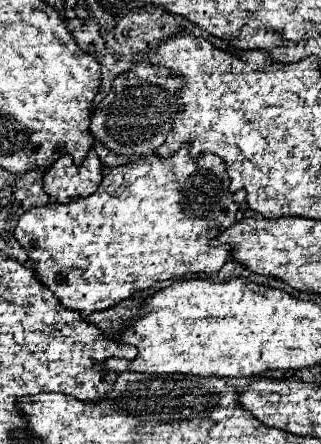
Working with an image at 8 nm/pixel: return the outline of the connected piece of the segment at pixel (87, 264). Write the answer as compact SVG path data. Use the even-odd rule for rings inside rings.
M184 144L170 158L152 154L112 168L102 178L98 190L86 198L68 204L52 202L28 210L18 220L14 236L28 250L30 260L36 262L40 282L46 284L64 306L88 316L130 298L138 290L150 288L158 280L182 278L196 272L216 274L228 262L230 246L210 246L210 240L236 222L240 208L228 186L230 176L220 156L200 154L192 158L190 144Z

